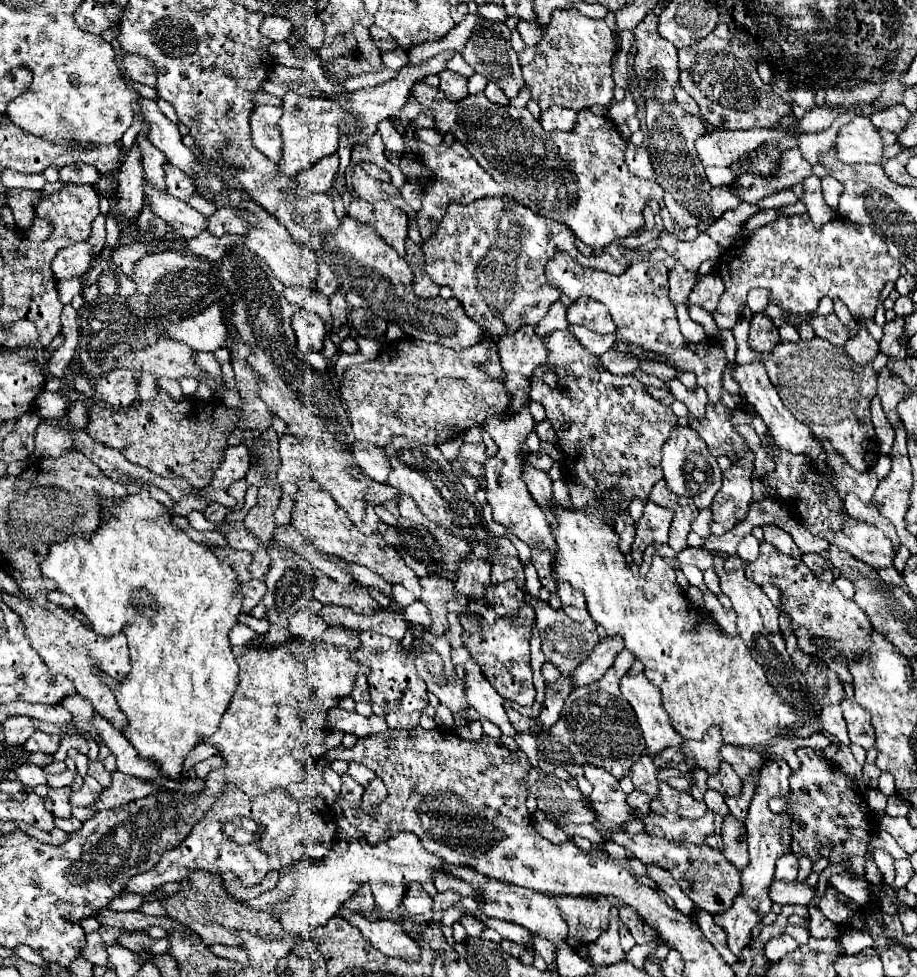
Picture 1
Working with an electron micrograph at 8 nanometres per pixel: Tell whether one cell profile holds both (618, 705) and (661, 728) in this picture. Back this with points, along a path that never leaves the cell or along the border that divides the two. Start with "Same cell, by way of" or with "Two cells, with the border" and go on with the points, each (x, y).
Two cells, with the border (624, 674), (620, 678), (620, 692), (634, 709), (639, 727), (643, 732), (643, 739), (645, 740), (648, 754)

